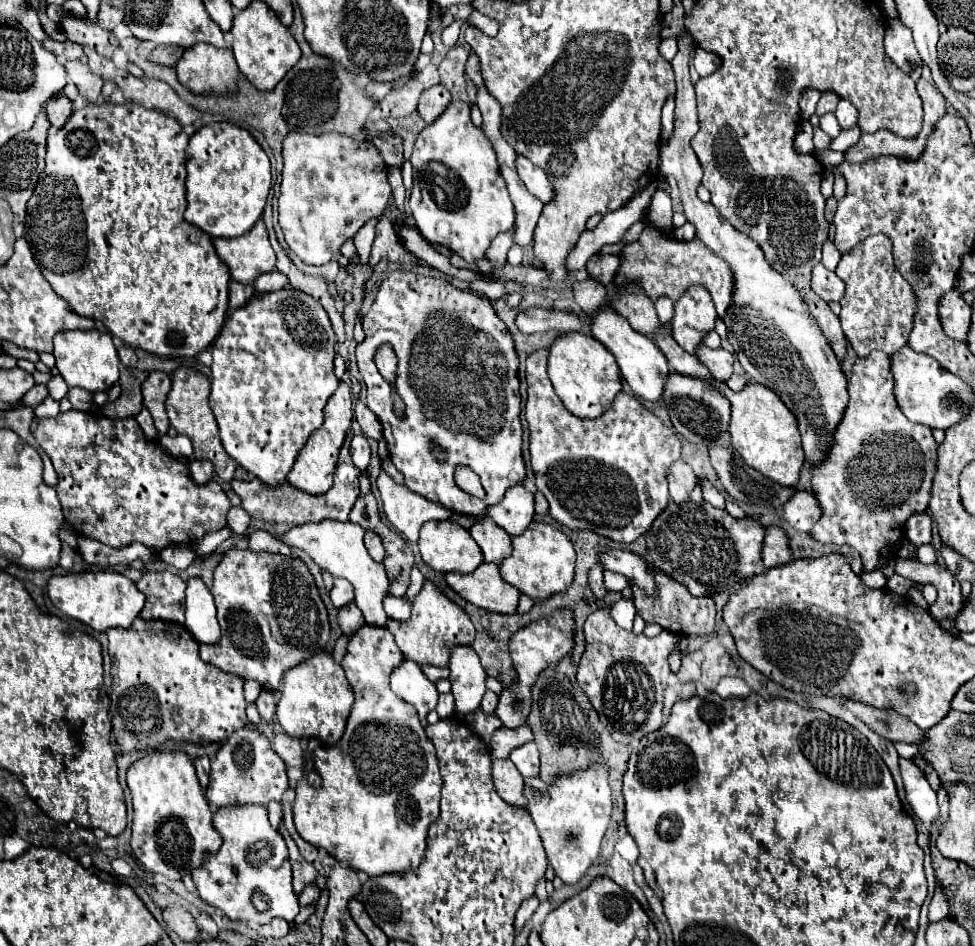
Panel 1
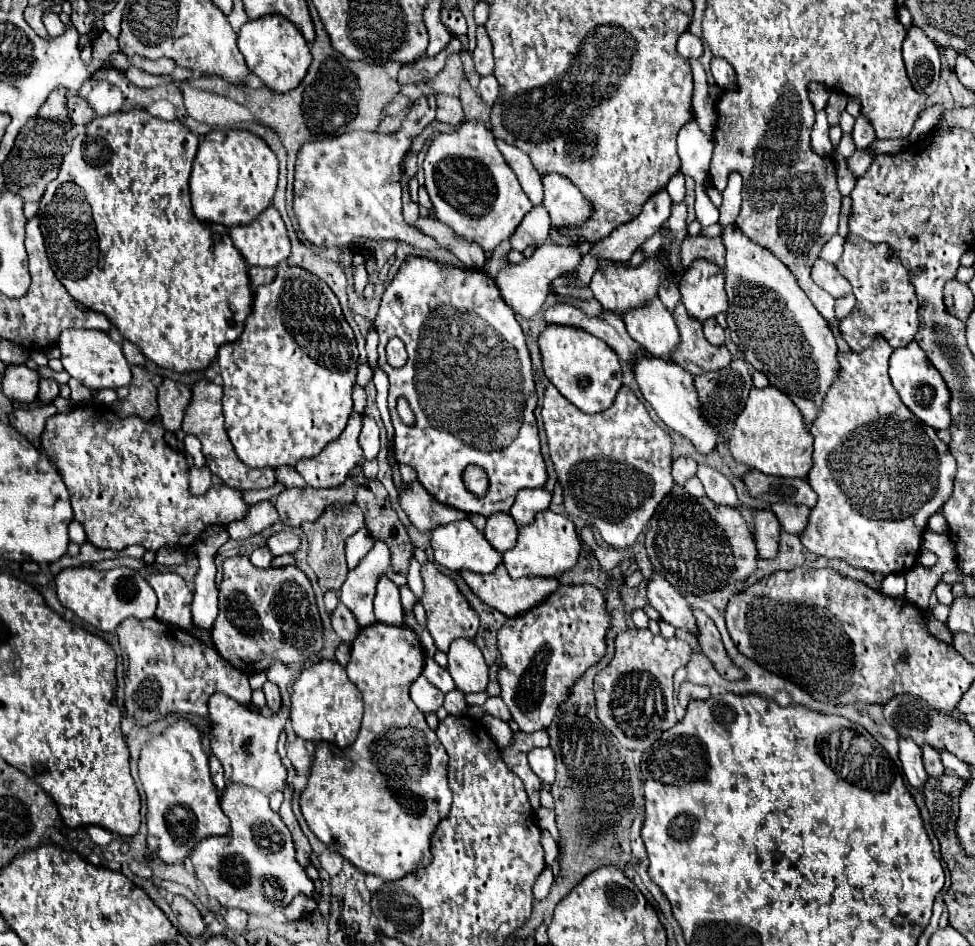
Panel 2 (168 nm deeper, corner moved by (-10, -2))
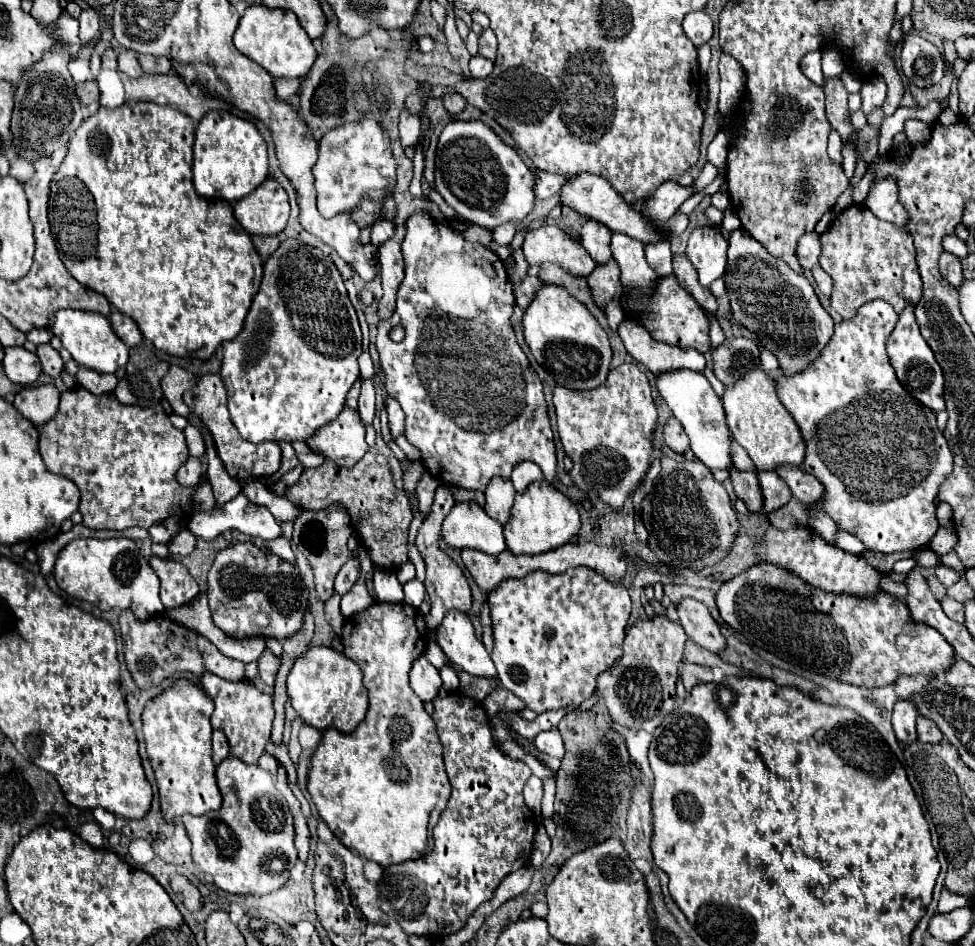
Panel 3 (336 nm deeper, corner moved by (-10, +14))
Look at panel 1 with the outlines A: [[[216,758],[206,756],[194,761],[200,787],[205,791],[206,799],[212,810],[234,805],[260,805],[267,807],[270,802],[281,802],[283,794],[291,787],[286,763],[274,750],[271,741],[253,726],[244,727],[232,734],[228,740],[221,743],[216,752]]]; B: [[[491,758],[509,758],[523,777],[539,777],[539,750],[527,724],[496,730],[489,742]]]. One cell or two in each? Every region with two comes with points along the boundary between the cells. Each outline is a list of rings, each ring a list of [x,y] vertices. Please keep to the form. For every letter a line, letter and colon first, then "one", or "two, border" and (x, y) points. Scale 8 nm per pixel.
A: two, border (211, 759), (208, 783), (205, 789)
B: two, border (532, 741), (527, 741), (516, 747), (508, 755), (509, 757)

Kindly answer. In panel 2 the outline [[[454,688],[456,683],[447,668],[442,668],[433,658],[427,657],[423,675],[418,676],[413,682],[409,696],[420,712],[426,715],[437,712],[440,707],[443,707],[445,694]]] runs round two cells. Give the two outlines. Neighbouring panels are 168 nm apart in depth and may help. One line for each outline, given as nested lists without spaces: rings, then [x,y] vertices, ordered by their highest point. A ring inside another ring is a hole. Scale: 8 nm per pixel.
[[[427,657],[425,660],[423,676],[425,676],[433,686],[436,686],[436,688],[444,692],[444,695],[456,688],[456,683],[454,683],[454,679],[450,676],[447,668],[439,666],[433,658]]]
[[[421,675],[416,678],[416,681],[411,685],[409,696],[420,712],[426,714],[437,712],[440,707],[443,707],[445,699],[444,692],[436,686],[433,686],[425,676]]]

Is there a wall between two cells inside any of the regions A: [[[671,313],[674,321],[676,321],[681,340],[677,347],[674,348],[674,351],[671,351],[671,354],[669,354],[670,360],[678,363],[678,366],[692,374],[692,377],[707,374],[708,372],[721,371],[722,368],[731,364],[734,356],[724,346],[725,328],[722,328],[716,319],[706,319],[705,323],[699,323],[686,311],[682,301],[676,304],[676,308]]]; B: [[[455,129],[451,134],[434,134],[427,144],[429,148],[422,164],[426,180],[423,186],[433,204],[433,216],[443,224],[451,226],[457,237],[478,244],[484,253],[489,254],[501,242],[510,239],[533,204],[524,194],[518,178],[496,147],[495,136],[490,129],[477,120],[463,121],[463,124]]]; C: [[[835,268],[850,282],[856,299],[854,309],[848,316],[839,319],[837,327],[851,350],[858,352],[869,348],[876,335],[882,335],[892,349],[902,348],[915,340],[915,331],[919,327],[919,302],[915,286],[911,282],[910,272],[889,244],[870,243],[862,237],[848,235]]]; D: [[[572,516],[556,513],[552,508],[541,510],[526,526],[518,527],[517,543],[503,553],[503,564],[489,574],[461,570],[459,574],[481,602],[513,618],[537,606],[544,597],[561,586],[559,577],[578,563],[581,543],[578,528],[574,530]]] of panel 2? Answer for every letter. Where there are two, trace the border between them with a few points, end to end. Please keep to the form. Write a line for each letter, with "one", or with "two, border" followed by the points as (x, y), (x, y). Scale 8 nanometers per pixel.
A: two, border (703, 323), (703, 335), (712, 344), (723, 345)
B: one
C: one
D: two, border (503, 564), (506, 572), (515, 578), (523, 576), (529, 578), (557, 578)

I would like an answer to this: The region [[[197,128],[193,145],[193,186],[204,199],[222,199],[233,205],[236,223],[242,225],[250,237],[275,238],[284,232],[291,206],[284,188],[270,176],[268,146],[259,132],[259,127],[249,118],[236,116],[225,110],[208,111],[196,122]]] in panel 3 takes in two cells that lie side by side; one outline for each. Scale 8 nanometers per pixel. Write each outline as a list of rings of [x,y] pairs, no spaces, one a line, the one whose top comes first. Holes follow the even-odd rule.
[[[225,110],[208,111],[196,125],[192,181],[202,198],[238,203],[270,176],[267,141],[250,118]]]
[[[269,176],[254,192],[232,204],[235,221],[250,237],[275,238],[287,226],[291,213],[288,200],[284,188]]]

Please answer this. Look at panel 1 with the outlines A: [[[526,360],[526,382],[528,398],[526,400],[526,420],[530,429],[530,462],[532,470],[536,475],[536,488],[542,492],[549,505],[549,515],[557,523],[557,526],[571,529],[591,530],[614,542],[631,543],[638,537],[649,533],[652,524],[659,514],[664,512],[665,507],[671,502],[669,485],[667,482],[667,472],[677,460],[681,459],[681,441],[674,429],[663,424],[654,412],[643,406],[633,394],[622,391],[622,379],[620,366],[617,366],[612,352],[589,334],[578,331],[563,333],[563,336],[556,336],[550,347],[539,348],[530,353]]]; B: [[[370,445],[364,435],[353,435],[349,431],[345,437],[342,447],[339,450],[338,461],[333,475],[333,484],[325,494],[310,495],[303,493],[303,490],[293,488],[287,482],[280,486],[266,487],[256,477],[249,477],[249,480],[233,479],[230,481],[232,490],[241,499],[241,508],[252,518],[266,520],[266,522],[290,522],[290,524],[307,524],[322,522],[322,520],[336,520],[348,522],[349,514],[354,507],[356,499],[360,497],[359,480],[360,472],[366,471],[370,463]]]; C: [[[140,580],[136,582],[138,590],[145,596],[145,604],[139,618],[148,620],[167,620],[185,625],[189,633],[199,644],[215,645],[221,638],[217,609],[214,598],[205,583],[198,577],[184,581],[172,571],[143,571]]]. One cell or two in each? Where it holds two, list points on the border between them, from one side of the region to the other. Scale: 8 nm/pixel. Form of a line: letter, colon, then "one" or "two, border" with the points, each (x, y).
A: two, border (549, 347), (547, 376), (560, 401), (578, 417), (593, 418), (599, 416), (621, 390)
B: two, border (352, 434), (348, 455), (351, 462), (360, 471)
C: two, border (187, 581), (183, 603), (185, 624)

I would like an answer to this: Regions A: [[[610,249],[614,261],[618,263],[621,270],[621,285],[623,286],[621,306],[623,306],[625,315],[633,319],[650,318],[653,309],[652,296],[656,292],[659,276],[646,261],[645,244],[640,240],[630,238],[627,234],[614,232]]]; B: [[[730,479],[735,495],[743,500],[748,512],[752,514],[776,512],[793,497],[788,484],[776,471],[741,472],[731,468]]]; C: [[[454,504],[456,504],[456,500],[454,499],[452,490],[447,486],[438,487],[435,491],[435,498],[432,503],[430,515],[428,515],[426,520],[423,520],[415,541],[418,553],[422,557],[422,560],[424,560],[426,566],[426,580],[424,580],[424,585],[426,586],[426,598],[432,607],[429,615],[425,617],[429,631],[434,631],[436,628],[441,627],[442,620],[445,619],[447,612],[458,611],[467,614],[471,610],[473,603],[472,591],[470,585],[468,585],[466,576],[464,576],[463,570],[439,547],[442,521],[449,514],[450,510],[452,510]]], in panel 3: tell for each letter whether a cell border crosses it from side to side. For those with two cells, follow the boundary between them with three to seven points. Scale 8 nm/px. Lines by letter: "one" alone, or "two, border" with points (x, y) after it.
A: one
B: two, border (757, 471), (757, 480), (763, 498), (763, 512)
C: one

